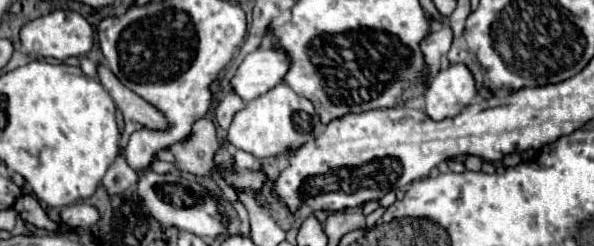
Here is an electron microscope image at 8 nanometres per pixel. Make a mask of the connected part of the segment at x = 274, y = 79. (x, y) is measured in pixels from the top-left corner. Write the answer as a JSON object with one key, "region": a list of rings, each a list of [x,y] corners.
{"region":[[[273,34],[264,37],[258,49],[242,60],[232,76],[230,86],[244,102],[266,94],[270,88],[280,84],[288,72],[290,58],[286,52],[274,50],[275,41]]]}

